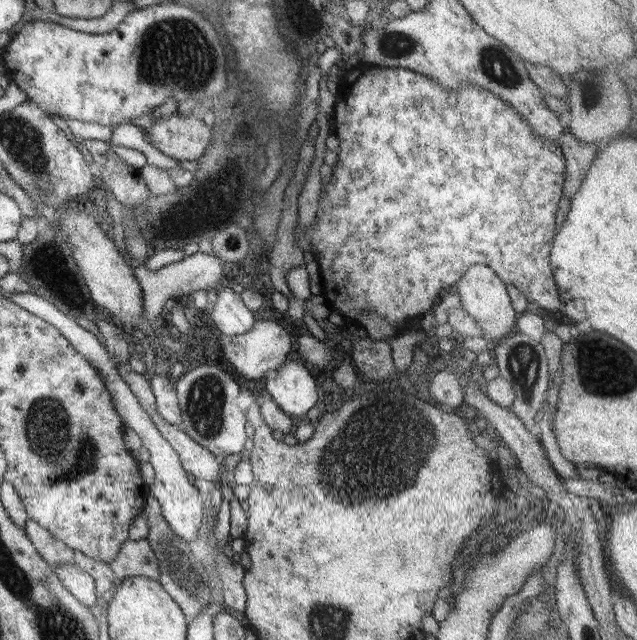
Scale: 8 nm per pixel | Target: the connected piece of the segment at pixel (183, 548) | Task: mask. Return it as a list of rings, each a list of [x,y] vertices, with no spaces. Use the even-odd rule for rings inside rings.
[[[149,496],[141,510],[146,515],[149,531],[145,538],[158,561],[158,582],[166,594],[178,605],[184,619],[188,622],[196,618],[202,612],[200,606],[210,604],[212,601],[209,590],[209,574],[200,563],[200,550],[193,548],[186,541],[178,538],[160,514],[157,500]]]

